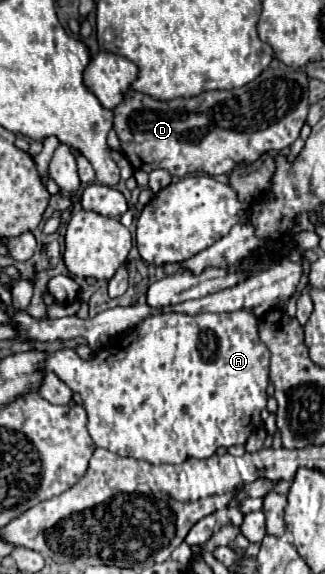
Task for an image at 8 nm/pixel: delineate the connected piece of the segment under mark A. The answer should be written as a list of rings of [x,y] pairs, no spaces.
[[[232,311],[232,313],[200,313],[200,315],[154,315],[150,319],[144,319],[132,333],[122,337],[110,347],[104,347],[102,351],[94,353],[92,359],[84,361],[76,355],[74,349],[60,349],[56,353],[50,353],[42,363],[40,371],[52,369],[74,393],[78,393],[84,403],[82,407],[86,409],[88,415],[88,433],[96,447],[108,449],[112,453],[118,453],[120,457],[132,457],[140,459],[152,465],[162,465],[162,463],[182,463],[186,459],[208,459],[216,453],[218,447],[230,447],[230,445],[242,445],[248,441],[248,437],[262,425],[260,413],[266,409],[266,387],[270,383],[268,379],[268,363],[270,363],[270,351],[268,347],[260,341],[258,335],[258,317],[250,315],[250,311]]]

